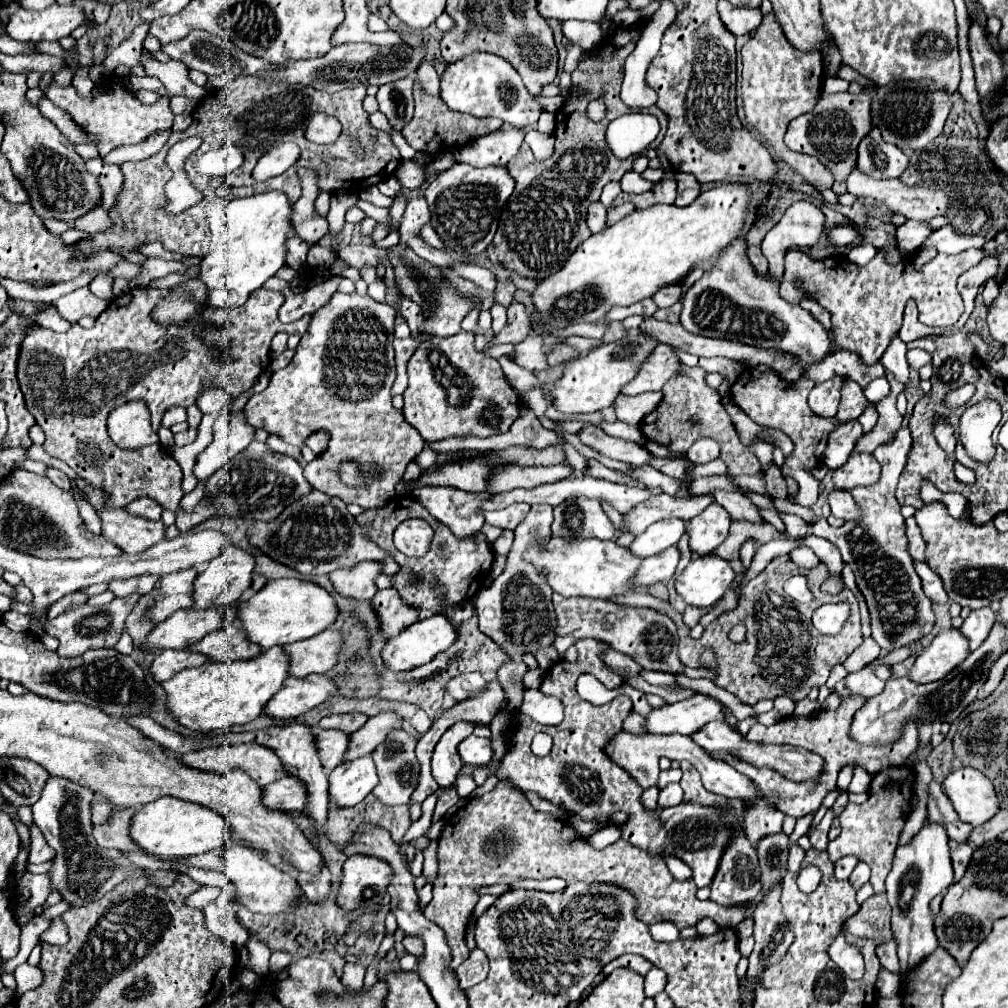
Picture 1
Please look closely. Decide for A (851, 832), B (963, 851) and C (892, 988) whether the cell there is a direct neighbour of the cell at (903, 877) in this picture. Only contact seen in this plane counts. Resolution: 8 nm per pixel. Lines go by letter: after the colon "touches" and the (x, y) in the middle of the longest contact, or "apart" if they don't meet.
A: touches (891, 869)
B: touches (950, 859)
C: touches (899, 980)

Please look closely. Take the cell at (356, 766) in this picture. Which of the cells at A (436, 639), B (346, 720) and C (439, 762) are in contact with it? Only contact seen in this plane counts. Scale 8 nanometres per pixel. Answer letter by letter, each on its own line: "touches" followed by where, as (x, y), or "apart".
A: apart
B: apart
C: apart

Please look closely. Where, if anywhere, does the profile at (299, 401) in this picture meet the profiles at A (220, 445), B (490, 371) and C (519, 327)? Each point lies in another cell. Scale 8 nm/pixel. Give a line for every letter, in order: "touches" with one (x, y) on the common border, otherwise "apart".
A: touches (246, 419)
B: touches (413, 427)
C: apart

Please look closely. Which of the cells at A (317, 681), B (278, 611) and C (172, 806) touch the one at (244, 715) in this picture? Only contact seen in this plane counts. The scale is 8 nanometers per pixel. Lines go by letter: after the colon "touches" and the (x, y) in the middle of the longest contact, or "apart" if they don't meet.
A: touches (274, 695)
B: touches (272, 646)
C: apart

